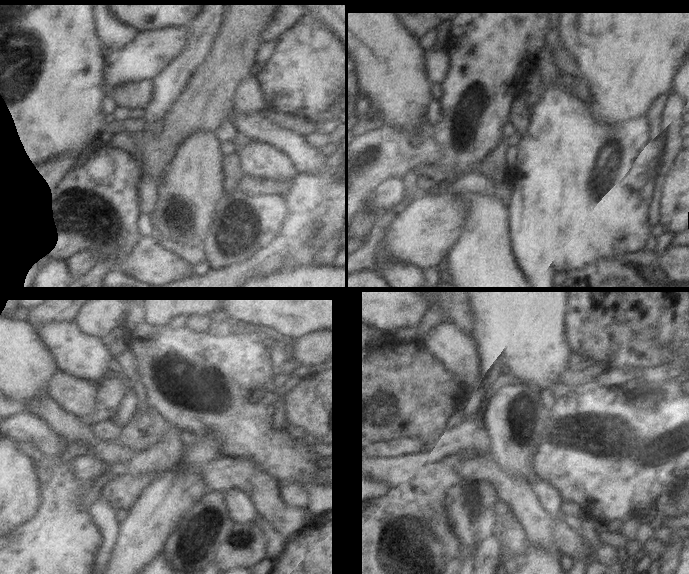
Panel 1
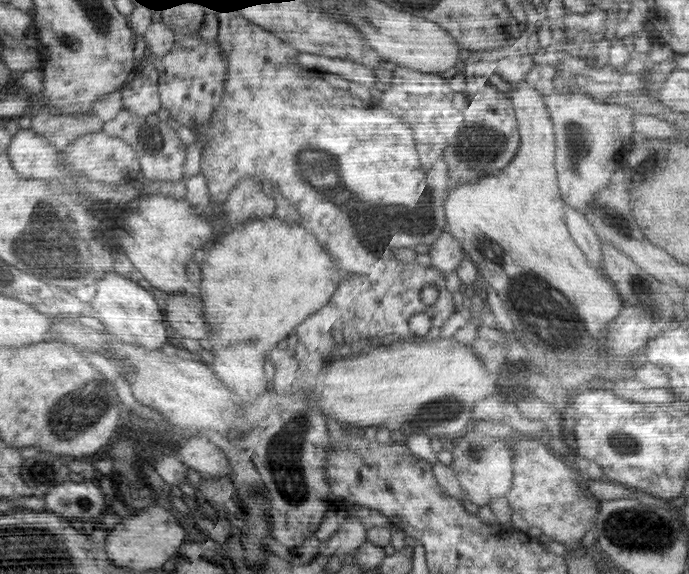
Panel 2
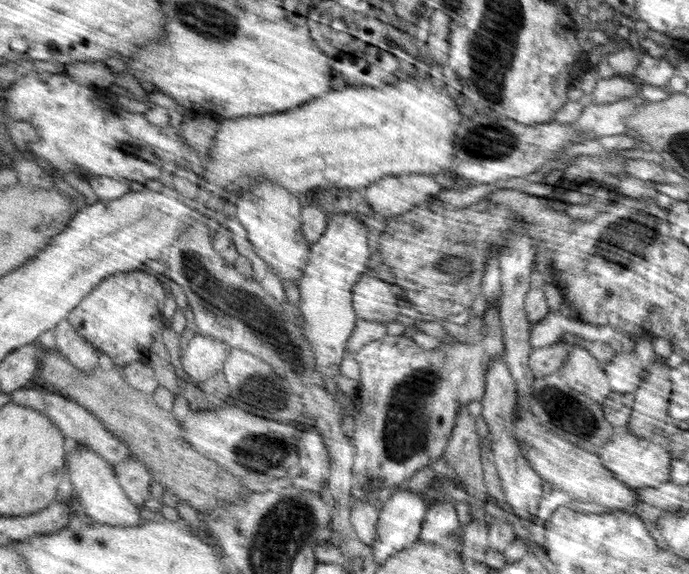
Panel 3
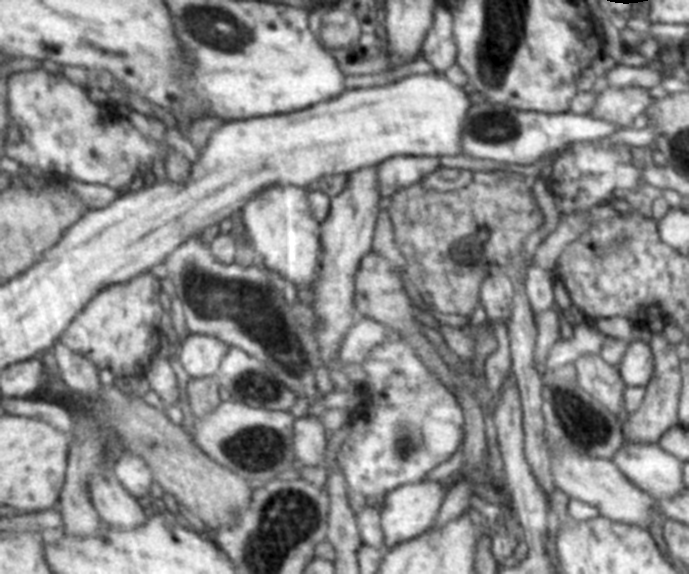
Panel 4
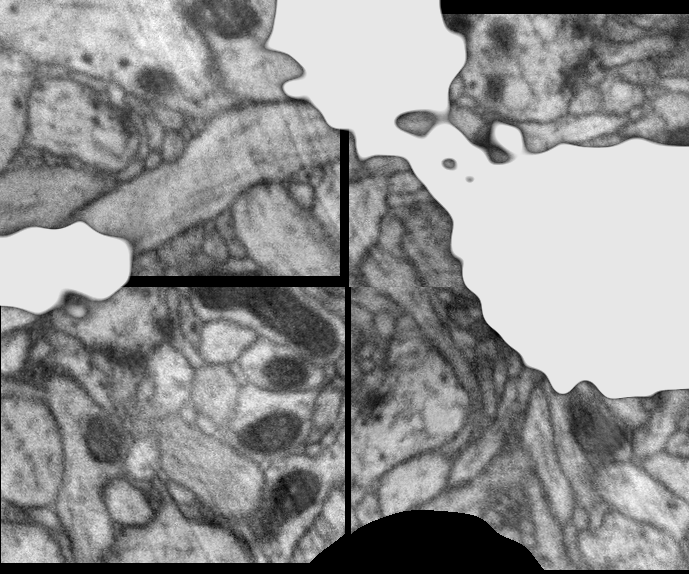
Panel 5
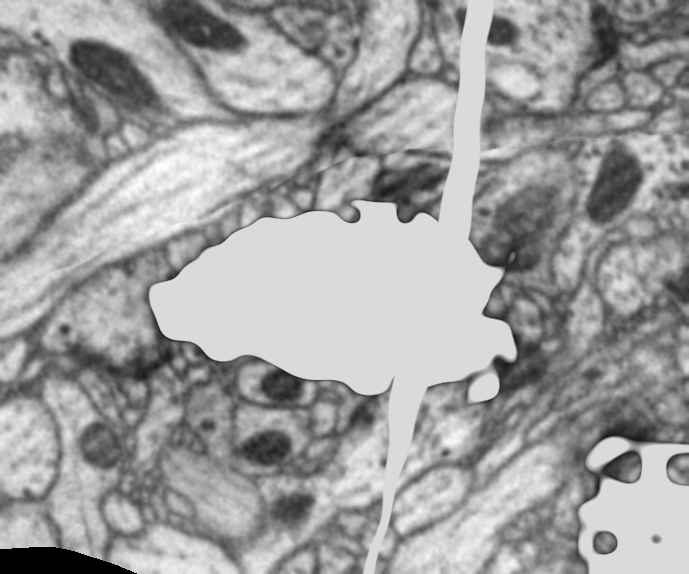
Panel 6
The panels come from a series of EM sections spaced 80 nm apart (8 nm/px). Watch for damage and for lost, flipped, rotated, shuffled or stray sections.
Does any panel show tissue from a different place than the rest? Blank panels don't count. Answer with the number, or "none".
2

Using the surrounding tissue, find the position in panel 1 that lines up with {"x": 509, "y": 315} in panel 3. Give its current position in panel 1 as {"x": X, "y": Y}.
{"x": 291, "y": 476}

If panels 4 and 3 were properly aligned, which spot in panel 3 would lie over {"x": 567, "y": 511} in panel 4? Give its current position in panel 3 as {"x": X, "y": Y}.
{"x": 561, "y": 508}

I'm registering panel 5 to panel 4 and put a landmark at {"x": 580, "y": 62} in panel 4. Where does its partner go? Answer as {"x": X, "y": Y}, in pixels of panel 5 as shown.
{"x": 570, "y": 68}

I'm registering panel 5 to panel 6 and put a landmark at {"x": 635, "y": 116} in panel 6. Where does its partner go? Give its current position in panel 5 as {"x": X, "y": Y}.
{"x": 624, "y": 116}

